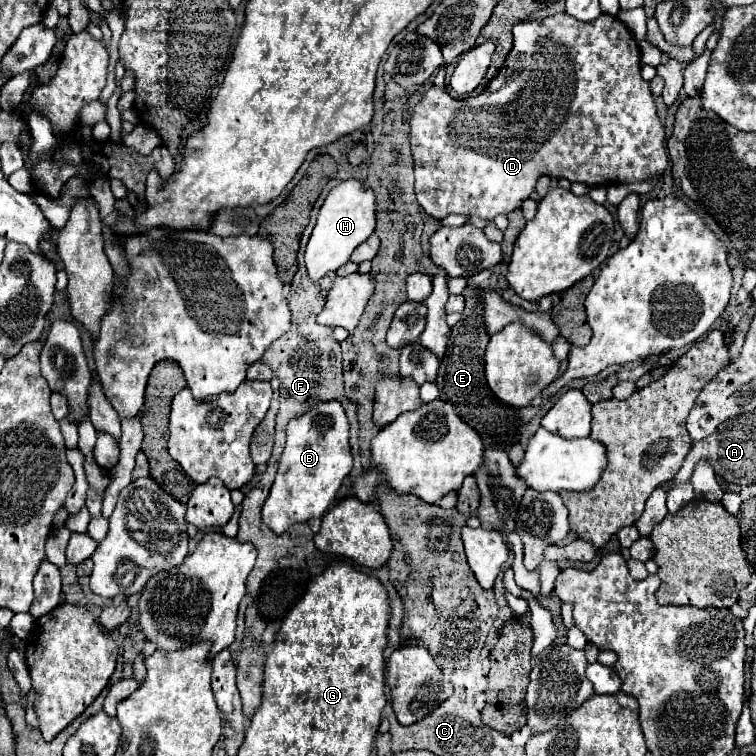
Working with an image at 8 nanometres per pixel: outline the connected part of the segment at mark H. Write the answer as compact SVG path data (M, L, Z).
M348 178L334 186L326 196L312 236L306 246L306 268L312 282L318 282L326 274L334 274L340 266L350 260L350 254L362 244L376 228L376 196L364 180Z

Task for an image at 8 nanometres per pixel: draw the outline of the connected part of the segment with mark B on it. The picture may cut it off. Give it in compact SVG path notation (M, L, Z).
M338 400L322 402L286 426L286 448L282 452L276 480L262 508L264 522L276 534L282 534L296 522L324 516L324 512L336 502L342 480L352 470L348 428L348 418Z

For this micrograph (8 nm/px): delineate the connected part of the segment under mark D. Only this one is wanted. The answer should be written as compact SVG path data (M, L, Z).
M554 14L544 20L526 20L514 26L514 46L504 62L504 66L498 70L494 80L488 84L488 88L480 96L470 96L466 100L454 100L446 88L432 86L426 96L418 102L414 108L412 120L410 120L410 150L414 158L414 176L416 176L416 198L418 204L424 208L426 214L430 214L436 220L446 218L448 214L466 214L474 216L478 214L484 220L494 220L498 214L508 214L516 210L536 188L536 182L540 176L552 176L556 180L566 178L570 182L580 182L586 186L612 186L612 184L626 184L626 182L640 182L648 180L656 174L662 174L668 164L666 144L664 144L664 126L660 128L660 120L656 116L656 104L654 96L650 92L650 82L644 82L640 76L640 50L632 36L632 32L626 28L624 22L620 22L616 16L602 14L592 24L584 24L570 14Z

